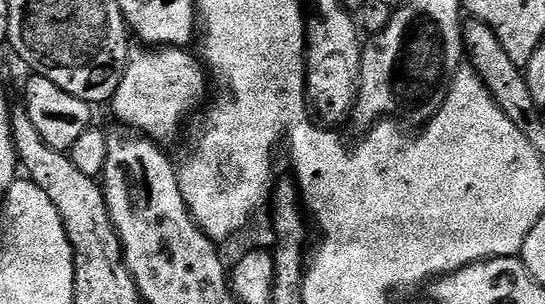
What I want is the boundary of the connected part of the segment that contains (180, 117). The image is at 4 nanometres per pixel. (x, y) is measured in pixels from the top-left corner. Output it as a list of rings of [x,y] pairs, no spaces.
[[[177,46],[140,48],[137,54],[129,53],[122,84],[118,84],[110,103],[113,116],[129,126],[129,131],[157,144],[174,141],[184,121],[201,109],[200,101],[210,94],[210,78],[201,59],[188,53],[192,52]]]

